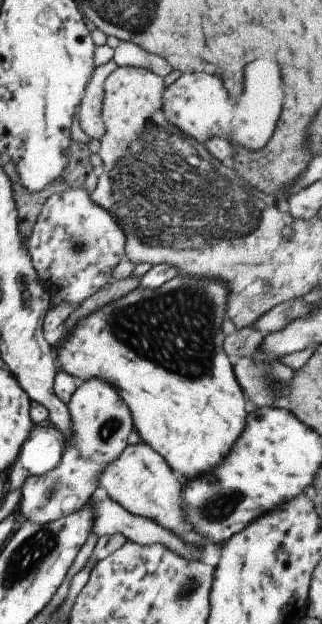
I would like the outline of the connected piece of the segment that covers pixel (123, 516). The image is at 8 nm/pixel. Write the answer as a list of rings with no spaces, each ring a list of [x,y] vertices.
[[[112,498],[102,499],[101,501],[96,501],[96,499],[91,499],[89,501],[90,507],[92,507],[92,517],[94,517],[94,527],[92,527],[92,532],[96,533],[98,537],[102,535],[114,535],[114,533],[122,533],[126,537],[128,542],[134,542],[140,544],[141,546],[149,545],[164,545],[168,547],[170,551],[174,551],[176,555],[184,557],[188,561],[200,561],[202,556],[202,549],[196,547],[196,545],[188,545],[186,541],[182,541],[180,537],[176,537],[176,533],[172,533],[169,529],[166,529],[164,525],[158,525],[156,521],[148,519],[148,517],[142,517],[142,515],[134,515],[130,513],[128,509],[124,509],[120,503],[116,503]]]

